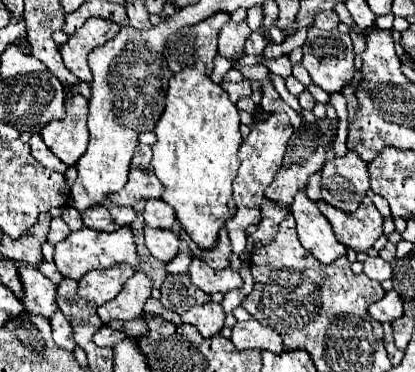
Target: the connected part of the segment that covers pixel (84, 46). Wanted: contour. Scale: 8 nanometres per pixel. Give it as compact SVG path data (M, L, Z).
M89 18L75 34L69 36L65 44L59 46L65 66L81 80L91 80L91 70L87 64L87 54L111 40L119 32L119 26L103 20L103 18Z

